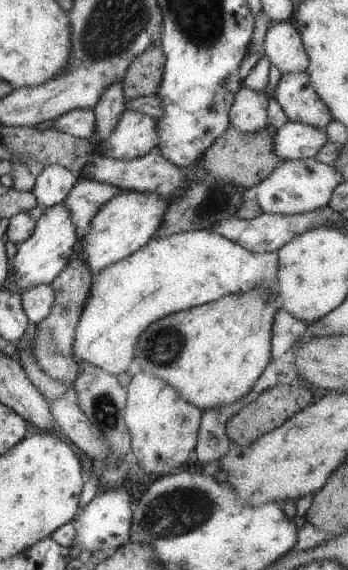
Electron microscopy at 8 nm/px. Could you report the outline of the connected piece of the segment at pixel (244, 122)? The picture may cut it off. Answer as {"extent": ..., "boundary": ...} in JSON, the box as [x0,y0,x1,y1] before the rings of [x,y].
{"extent":[229,86,270,134],"boundary":[[[242,86],[235,94],[229,116],[231,124],[243,134],[253,134],[267,128],[267,105],[270,96],[269,91],[257,91]]]}

